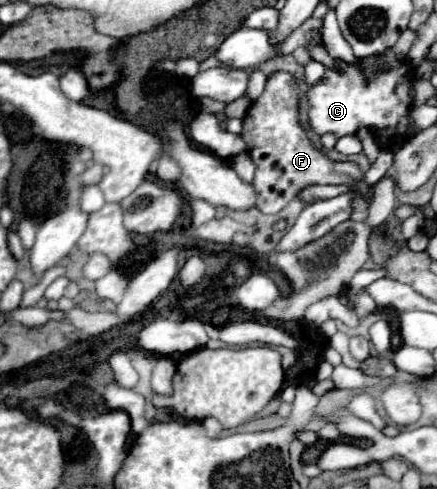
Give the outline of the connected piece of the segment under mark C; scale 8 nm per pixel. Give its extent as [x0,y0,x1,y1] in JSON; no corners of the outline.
[307,51,413,141]

